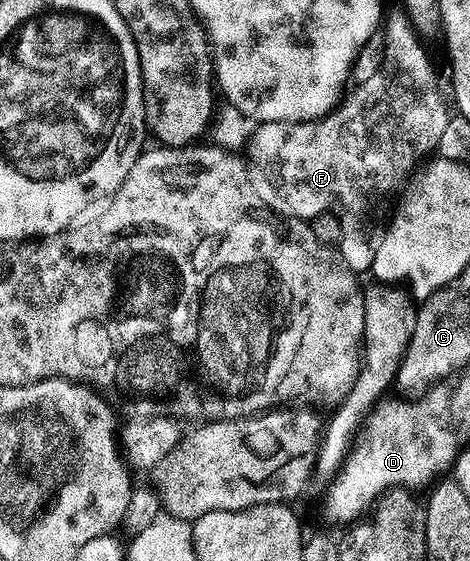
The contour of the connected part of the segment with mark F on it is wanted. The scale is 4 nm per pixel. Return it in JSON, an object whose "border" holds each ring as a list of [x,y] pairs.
{"border":[[[388,16],[383,35],[385,63],[396,70],[402,85],[373,78],[361,83],[349,100],[347,97],[328,115],[321,116],[318,120],[304,120],[300,124],[292,124],[288,120],[257,123],[246,145],[246,160],[251,171],[264,179],[255,181],[254,191],[257,197],[273,213],[276,211],[285,212],[288,216],[301,216],[307,222],[328,213],[334,214],[341,226],[338,255],[344,265],[357,274],[367,273],[371,269],[376,246],[384,237],[394,197],[403,189],[421,161],[435,153],[432,151],[439,146],[440,139],[445,139],[450,119],[445,93],[443,96],[440,92],[430,56],[411,19],[406,16],[403,20],[398,20]]]}

